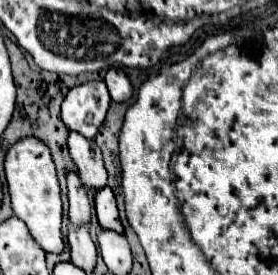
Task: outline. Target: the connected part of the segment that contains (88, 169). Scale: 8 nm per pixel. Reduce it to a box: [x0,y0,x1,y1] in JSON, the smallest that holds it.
[69,133,107,193]

